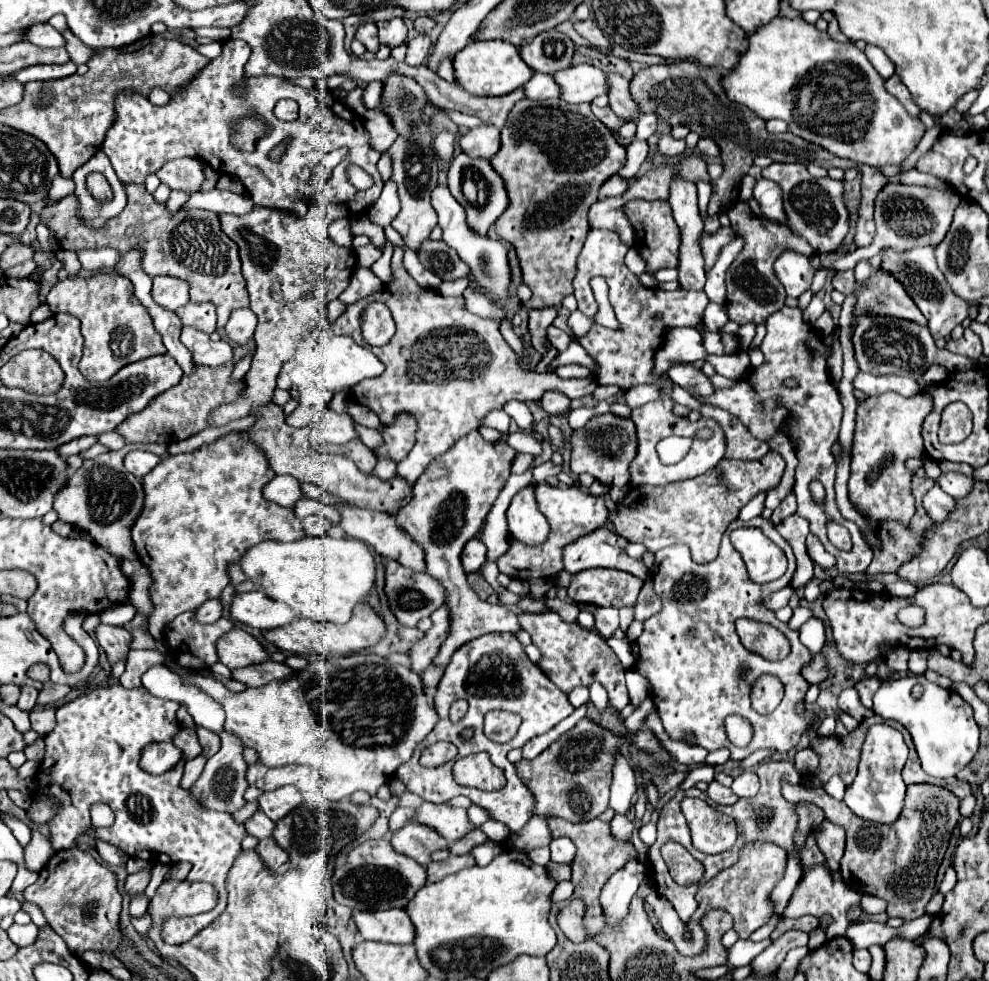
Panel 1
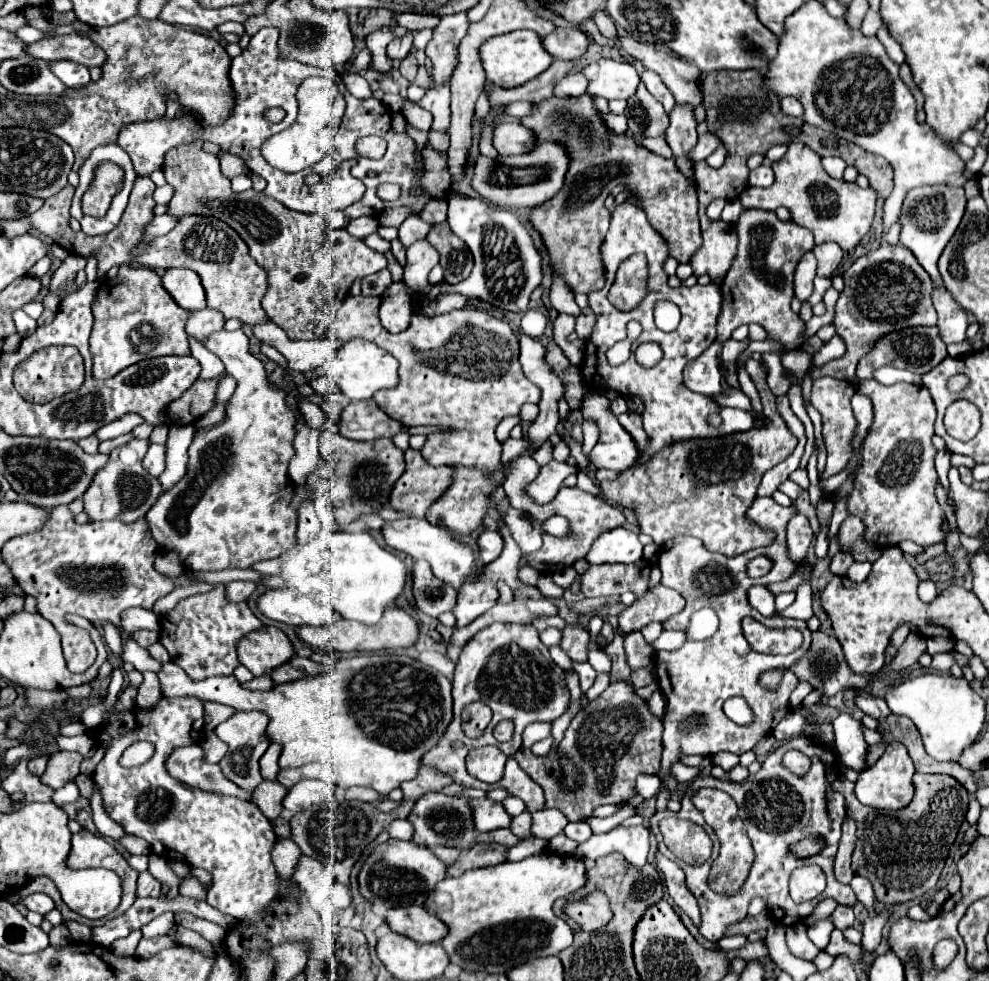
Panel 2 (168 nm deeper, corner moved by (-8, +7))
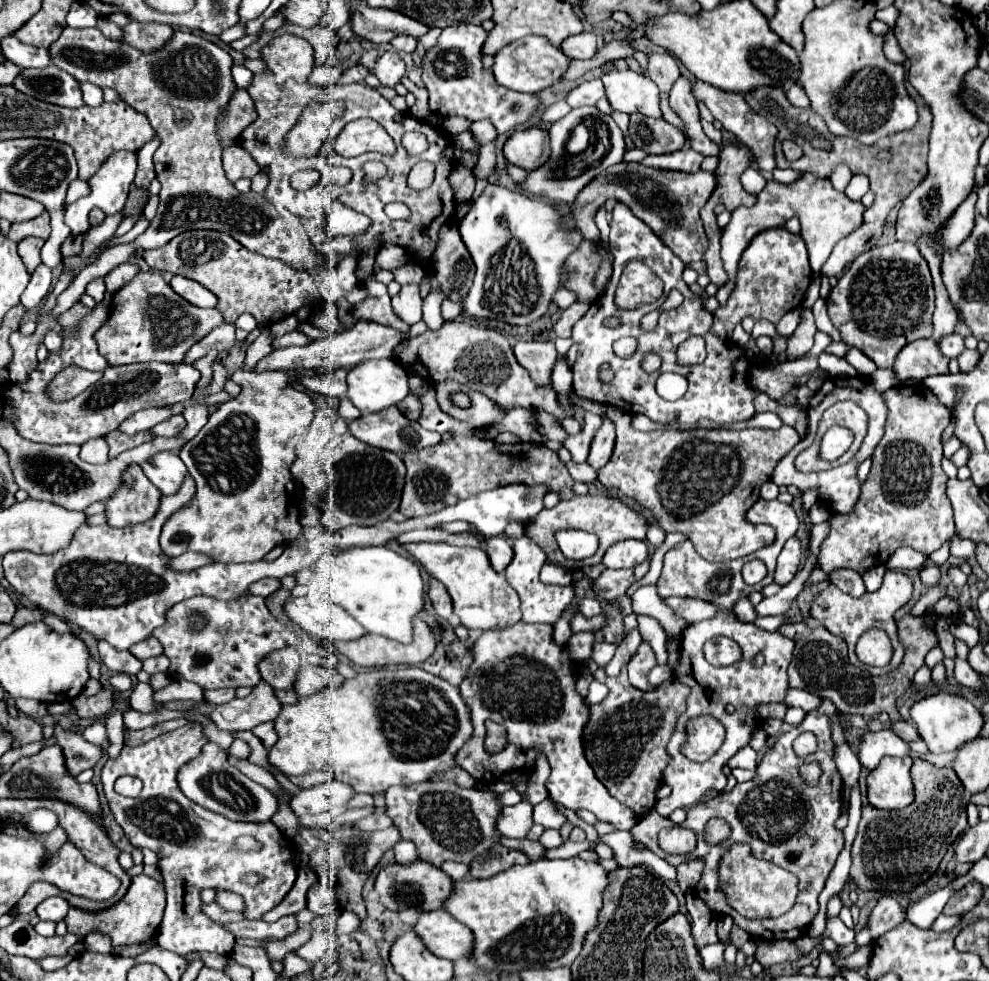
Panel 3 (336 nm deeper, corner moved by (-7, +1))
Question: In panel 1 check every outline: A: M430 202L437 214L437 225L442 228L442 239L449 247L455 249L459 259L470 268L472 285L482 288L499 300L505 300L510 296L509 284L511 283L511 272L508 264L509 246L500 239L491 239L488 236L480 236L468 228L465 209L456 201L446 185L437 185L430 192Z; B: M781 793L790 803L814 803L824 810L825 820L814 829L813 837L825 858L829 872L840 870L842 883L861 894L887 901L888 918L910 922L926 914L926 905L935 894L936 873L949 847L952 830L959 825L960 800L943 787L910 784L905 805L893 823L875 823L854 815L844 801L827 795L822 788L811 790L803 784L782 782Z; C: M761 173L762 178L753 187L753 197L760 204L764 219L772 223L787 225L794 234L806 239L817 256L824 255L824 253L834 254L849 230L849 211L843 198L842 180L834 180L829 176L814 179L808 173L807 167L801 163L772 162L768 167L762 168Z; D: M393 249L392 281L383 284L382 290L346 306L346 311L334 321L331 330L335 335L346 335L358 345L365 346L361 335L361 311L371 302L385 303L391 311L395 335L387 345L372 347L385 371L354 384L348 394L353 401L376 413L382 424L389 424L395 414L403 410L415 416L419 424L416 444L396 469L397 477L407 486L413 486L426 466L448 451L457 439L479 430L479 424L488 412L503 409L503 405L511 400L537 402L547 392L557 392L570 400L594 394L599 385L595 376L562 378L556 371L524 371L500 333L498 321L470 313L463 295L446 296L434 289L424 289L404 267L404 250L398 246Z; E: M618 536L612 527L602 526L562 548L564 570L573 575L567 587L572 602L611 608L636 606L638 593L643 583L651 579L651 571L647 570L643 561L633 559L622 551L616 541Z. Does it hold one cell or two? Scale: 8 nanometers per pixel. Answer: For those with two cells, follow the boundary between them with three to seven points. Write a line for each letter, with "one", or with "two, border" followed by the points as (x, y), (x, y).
A: one
B: two, border (825, 820), (830, 820), (839, 825), (844, 832), (844, 851), (840, 859), (840, 869)
C: two, border (762, 178), (771, 180), (778, 185), (782, 194), (782, 204), (787, 224)
D: one
E: two, border (573, 575), (585, 569), (606, 567), (625, 570), (645, 581)

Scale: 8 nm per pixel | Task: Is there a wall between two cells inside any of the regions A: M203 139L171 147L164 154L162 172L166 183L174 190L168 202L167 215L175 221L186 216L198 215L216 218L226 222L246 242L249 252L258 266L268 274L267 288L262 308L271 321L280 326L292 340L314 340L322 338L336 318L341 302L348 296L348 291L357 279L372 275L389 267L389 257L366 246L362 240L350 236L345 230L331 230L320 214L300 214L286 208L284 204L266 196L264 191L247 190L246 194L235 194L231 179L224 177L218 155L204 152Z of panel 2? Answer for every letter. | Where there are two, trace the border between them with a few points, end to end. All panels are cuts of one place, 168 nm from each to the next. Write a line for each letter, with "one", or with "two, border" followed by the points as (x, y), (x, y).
A: one

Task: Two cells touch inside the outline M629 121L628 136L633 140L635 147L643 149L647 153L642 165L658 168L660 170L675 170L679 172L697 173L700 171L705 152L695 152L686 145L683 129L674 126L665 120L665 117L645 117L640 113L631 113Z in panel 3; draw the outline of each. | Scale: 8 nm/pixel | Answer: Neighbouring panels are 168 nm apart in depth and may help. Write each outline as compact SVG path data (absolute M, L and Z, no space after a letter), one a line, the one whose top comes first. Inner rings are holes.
M631 113L630 117L628 136L635 147L648 155L676 152L686 145L683 129L669 123L665 117L645 117L640 113Z
M688 145L683 146L681 150L668 154L646 155L642 160L642 165L658 168L660 170L675 170L679 172L697 173L700 171L705 152L695 152Z

